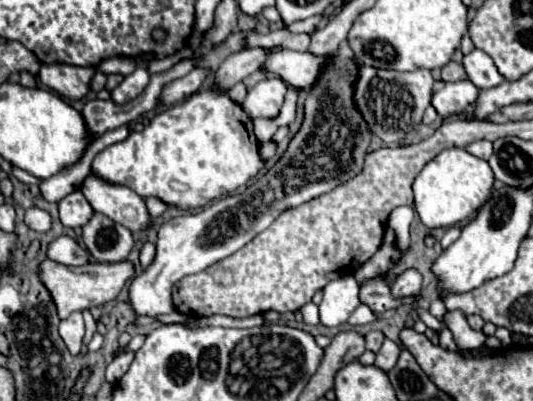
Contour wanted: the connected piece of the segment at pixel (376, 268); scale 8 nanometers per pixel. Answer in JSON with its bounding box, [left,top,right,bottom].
[353,227,403,285]

